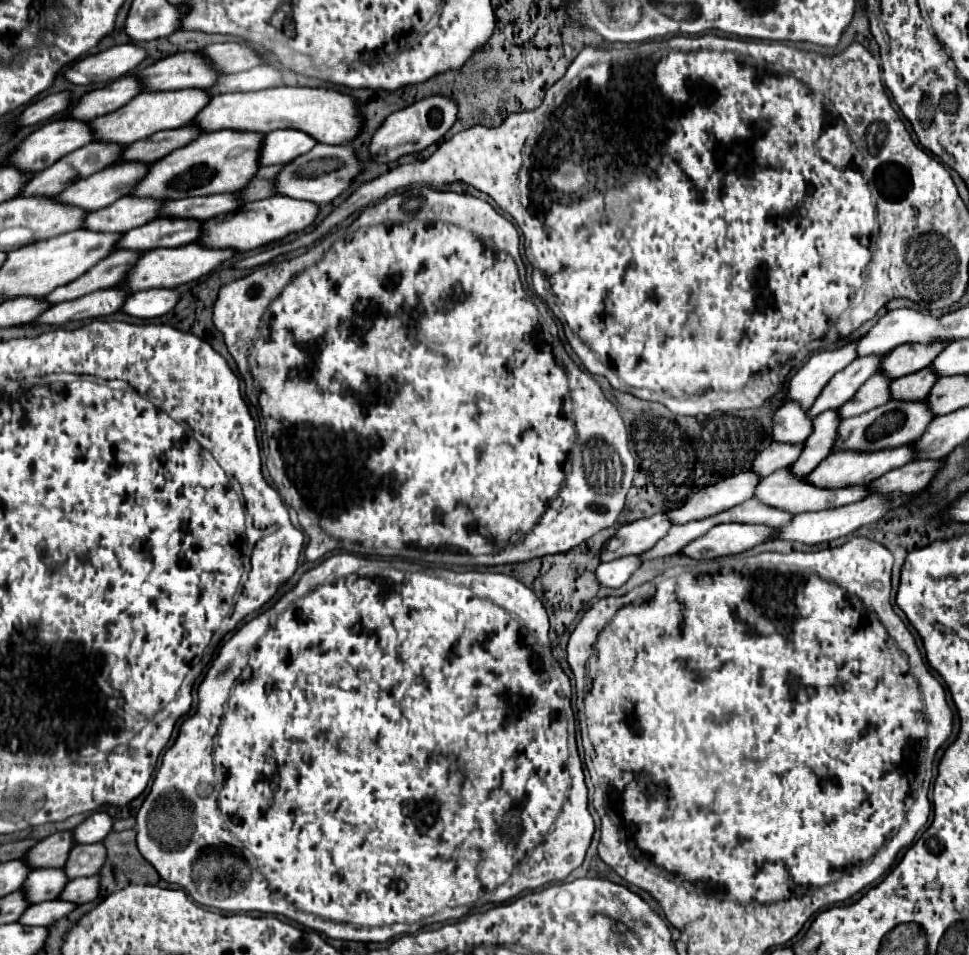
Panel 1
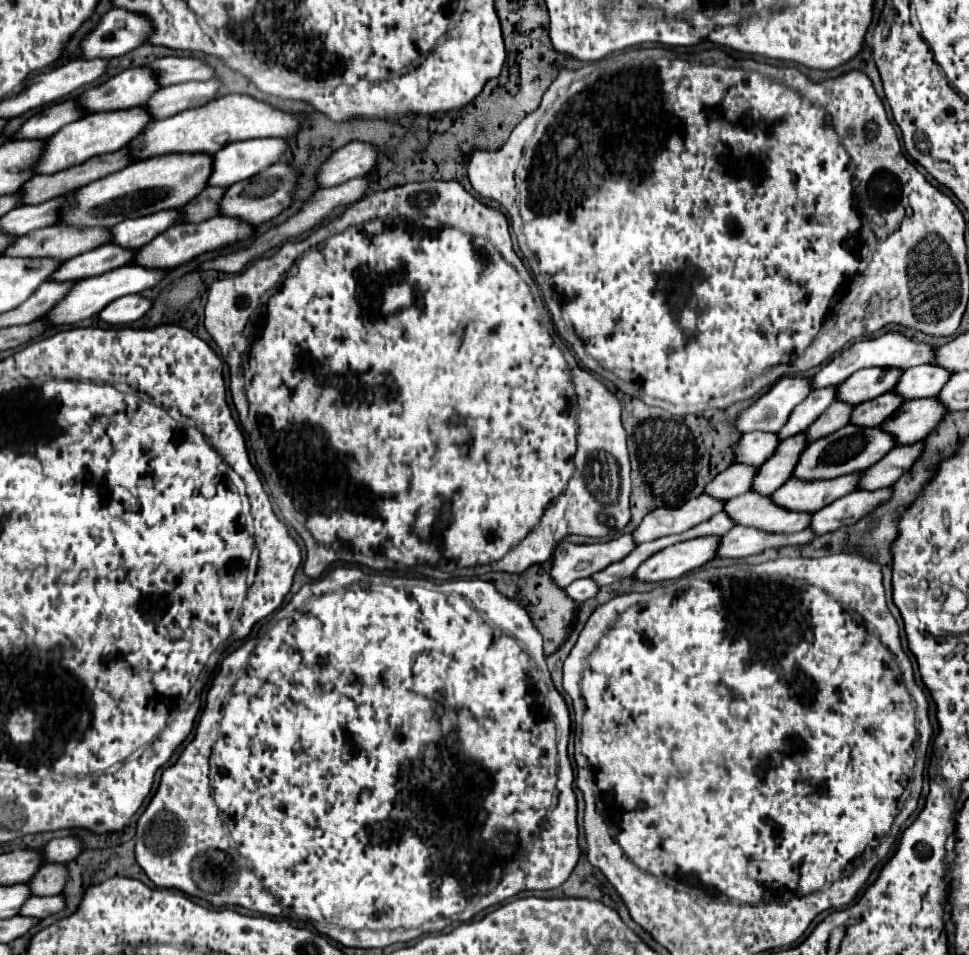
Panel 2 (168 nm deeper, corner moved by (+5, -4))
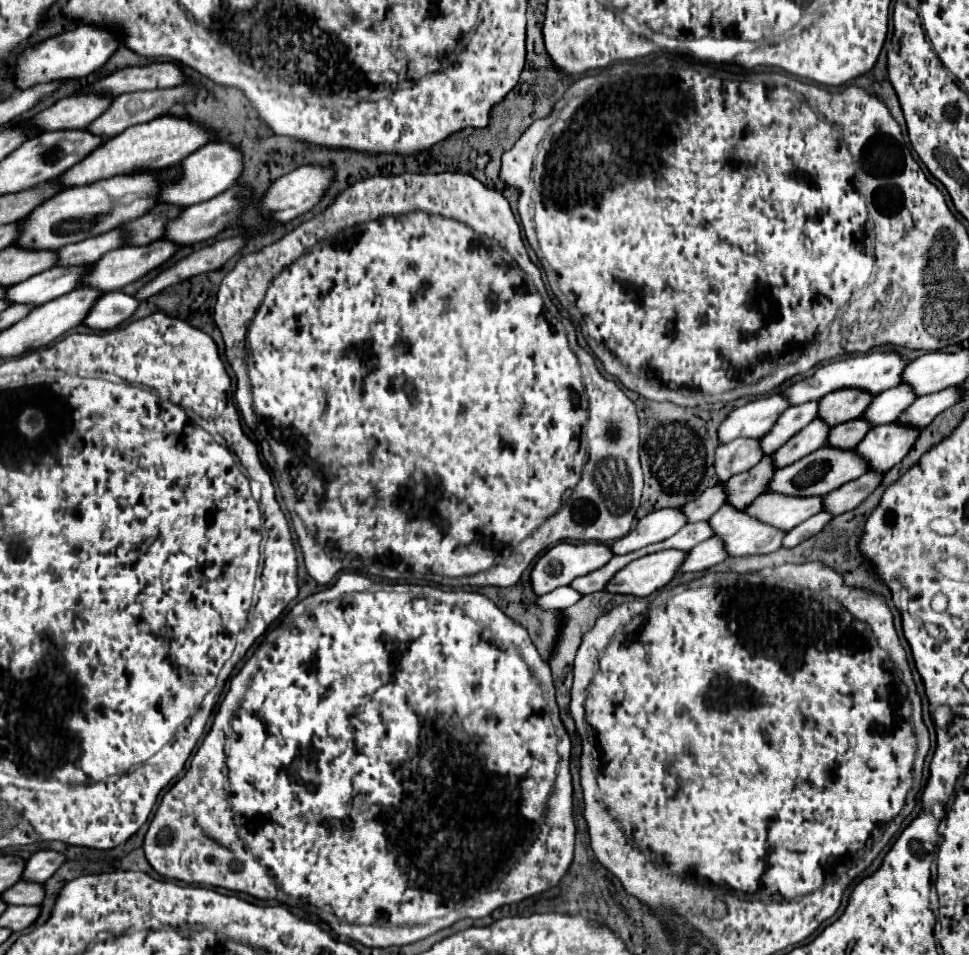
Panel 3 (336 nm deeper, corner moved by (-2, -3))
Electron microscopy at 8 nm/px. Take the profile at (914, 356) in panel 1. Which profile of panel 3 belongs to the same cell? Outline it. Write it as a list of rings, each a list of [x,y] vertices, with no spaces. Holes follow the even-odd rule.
[[[836,390],[836,394],[828,394],[828,398],[820,400],[818,416],[830,426],[860,418],[868,408],[868,394],[864,390]]]

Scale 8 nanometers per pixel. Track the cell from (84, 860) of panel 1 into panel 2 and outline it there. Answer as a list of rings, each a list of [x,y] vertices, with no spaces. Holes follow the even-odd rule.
[[[41,865],[39,871],[29,879],[29,891],[37,897],[59,895],[65,883],[65,865]]]

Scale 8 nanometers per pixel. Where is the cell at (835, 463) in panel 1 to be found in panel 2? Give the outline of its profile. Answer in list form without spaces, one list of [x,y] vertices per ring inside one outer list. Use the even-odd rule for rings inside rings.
[[[843,475],[841,479],[829,479],[821,483],[801,483],[801,479],[789,479],[771,493],[771,501],[787,511],[819,511],[835,499],[855,491],[857,475]]]

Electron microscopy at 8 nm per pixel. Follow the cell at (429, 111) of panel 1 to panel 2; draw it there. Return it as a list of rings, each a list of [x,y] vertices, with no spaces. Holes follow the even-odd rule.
[[[349,143],[323,161],[317,173],[317,185],[321,189],[329,189],[353,177],[363,177],[373,169],[373,163],[377,163],[373,147],[365,147],[363,143]]]

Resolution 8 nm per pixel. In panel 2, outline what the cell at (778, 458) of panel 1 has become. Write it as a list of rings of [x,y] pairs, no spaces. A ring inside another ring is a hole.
[[[731,465],[725,471],[721,471],[713,481],[705,485],[705,493],[717,501],[729,501],[745,491],[749,491],[749,483],[753,479],[755,467],[741,467]]]

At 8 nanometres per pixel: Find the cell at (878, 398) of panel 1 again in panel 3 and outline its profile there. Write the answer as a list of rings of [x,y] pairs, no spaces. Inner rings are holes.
[[[816,418],[804,430],[800,430],[796,436],[792,436],[780,450],[776,450],[772,454],[774,466],[776,468],[784,468],[790,462],[796,462],[796,460],[804,458],[806,454],[818,450],[820,446],[824,446],[828,442],[830,430],[832,428],[822,418]]]

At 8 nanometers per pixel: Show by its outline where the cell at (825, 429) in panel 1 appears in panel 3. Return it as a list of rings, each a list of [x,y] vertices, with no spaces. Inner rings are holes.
[[[766,454],[752,470],[746,470],[726,480],[724,486],[728,494],[728,504],[742,510],[744,506],[748,506],[748,502],[754,502],[756,496],[764,494],[764,486],[768,486],[772,474],[776,474],[776,468],[772,464],[772,456]]]

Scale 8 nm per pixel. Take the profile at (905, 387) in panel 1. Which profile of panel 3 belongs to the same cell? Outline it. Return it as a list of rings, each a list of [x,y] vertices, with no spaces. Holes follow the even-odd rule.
[[[854,418],[852,422],[848,424],[840,424],[840,426],[834,426],[832,432],[830,432],[830,438],[828,438],[828,444],[830,446],[838,446],[838,448],[856,448],[858,442],[866,436],[866,432],[870,430],[868,422],[864,422],[862,418]]]

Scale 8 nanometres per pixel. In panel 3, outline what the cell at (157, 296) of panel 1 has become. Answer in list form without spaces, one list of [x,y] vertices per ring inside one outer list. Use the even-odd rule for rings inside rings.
[[[108,292],[100,302],[96,302],[86,316],[84,324],[94,330],[112,330],[126,322],[138,308],[140,300],[124,292]]]

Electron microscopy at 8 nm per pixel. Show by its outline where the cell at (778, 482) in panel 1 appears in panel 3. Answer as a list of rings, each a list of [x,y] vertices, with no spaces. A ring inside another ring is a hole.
[[[722,506],[712,518],[710,526],[724,540],[730,556],[754,556],[768,554],[782,548],[786,532],[772,530],[756,518],[748,518],[744,510],[732,510],[732,506]]]

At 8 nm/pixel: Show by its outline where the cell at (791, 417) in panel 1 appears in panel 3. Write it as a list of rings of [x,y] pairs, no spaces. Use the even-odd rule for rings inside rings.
[[[736,438],[728,442],[728,446],[716,448],[716,474],[724,482],[724,478],[732,478],[732,474],[740,474],[750,470],[762,460],[760,440],[758,438]]]

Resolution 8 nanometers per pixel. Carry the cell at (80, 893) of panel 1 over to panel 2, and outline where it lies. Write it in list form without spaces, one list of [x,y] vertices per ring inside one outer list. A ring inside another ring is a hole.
[[[53,895],[53,897],[29,897],[19,915],[25,915],[25,917],[35,917],[35,919],[45,919],[49,917],[51,913],[57,913],[61,911],[65,905],[65,899],[61,899],[59,895]]]

